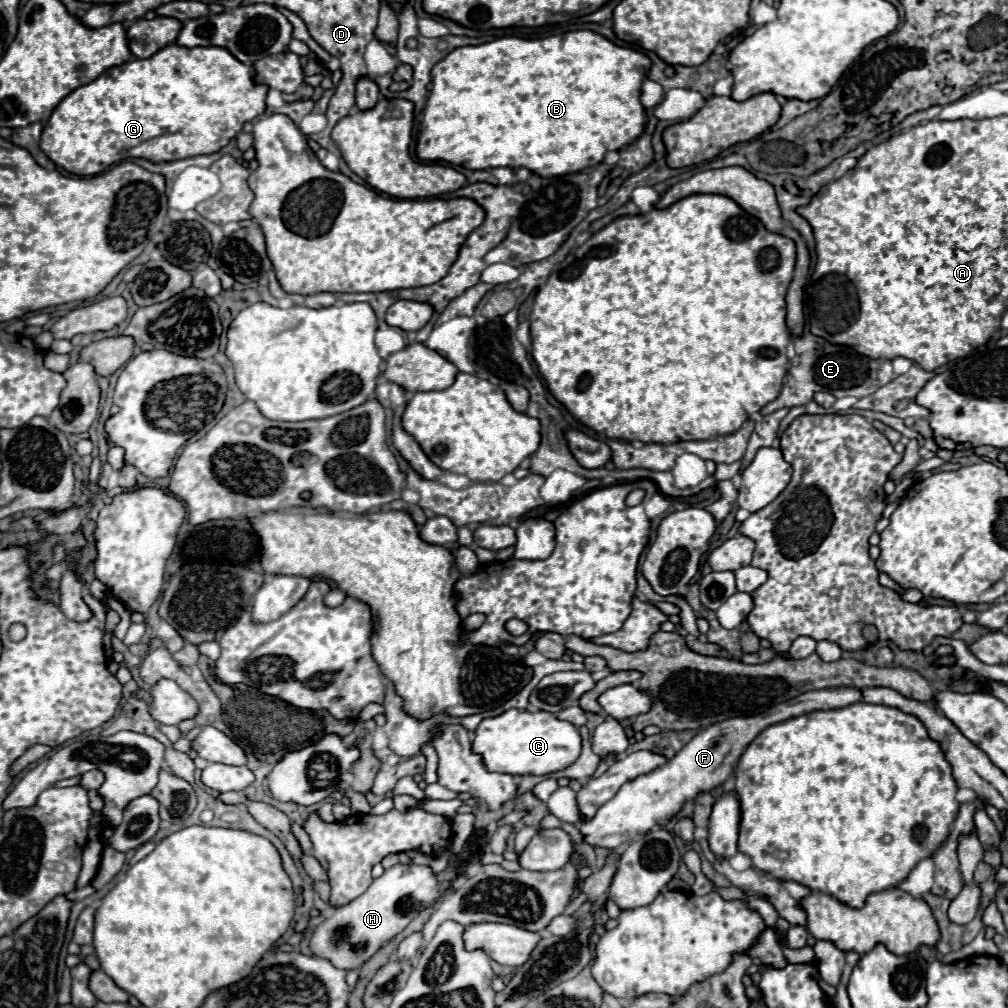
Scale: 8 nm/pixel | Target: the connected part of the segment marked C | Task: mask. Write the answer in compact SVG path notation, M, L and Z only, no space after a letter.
M510 709L478 725L472 749L484 757L488 771L506 775L548 775L570 767L578 759L582 737L572 723L560 721L552 713Z

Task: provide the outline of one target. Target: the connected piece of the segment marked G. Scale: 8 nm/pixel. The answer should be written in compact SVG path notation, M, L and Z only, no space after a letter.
M170 43L148 59L132 59L104 71L98 79L64 97L42 129L40 149L72 175L98 175L130 157L156 163L216 153L228 145L246 121L254 121L266 111L268 87L252 83L254 73L254 67L238 61L224 47L182 47Z

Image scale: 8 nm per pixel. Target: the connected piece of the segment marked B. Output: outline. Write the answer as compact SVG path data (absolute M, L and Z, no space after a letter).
M580 29L580 31L568 31L560 35L550 35L544 39L520 39L520 37L502 37L498 41L482 43L482 45L466 45L450 51L440 63L432 69L432 89L430 97L424 109L422 119L422 131L418 137L416 153L424 161L444 161L450 165L462 165L466 169L492 169L492 167L526 167L532 173L540 177L560 177L568 173L576 173L588 167L594 167L604 161L604 155L608 151L618 151L624 145L630 145L634 139L638 139L644 131L644 107L640 103L640 87L648 73L650 59L634 51L630 47L618 47L606 37Z

